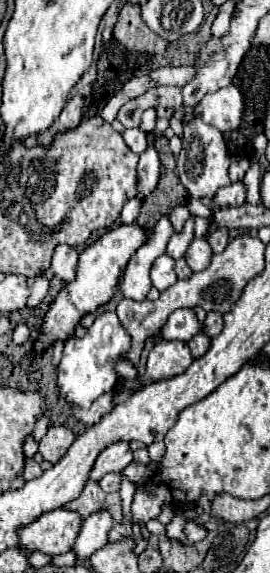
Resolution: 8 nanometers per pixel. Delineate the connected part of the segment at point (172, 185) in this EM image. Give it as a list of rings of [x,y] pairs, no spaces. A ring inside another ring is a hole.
[[[159,137],[155,141],[155,149],[161,159],[161,179],[157,189],[149,197],[145,197],[141,213],[137,217],[137,223],[145,225],[145,229],[153,229],[155,223],[161,219],[163,211],[171,211],[175,205],[183,205],[189,199],[185,187],[179,183],[175,171],[175,157],[169,149],[169,141],[165,137]]]

